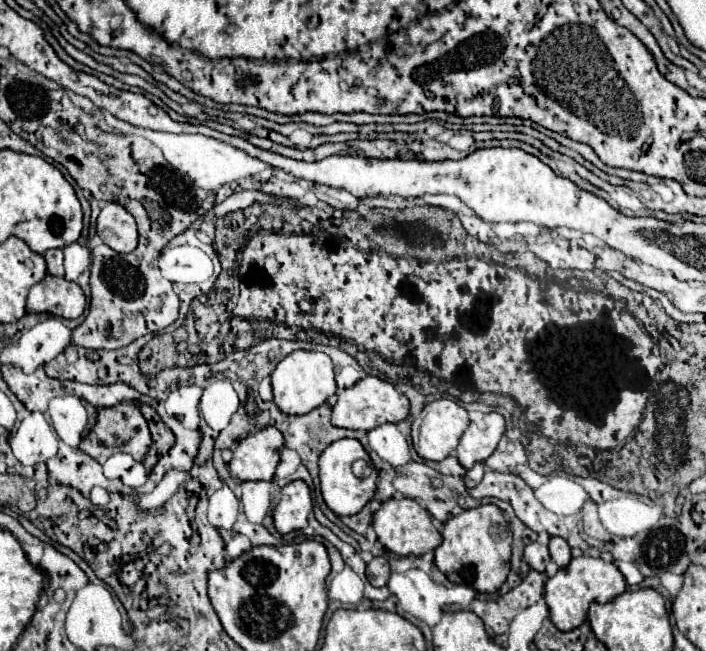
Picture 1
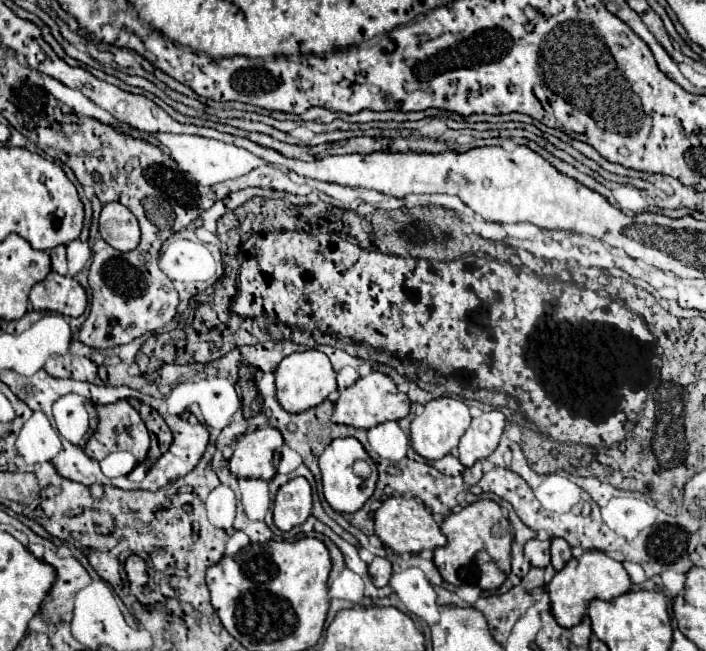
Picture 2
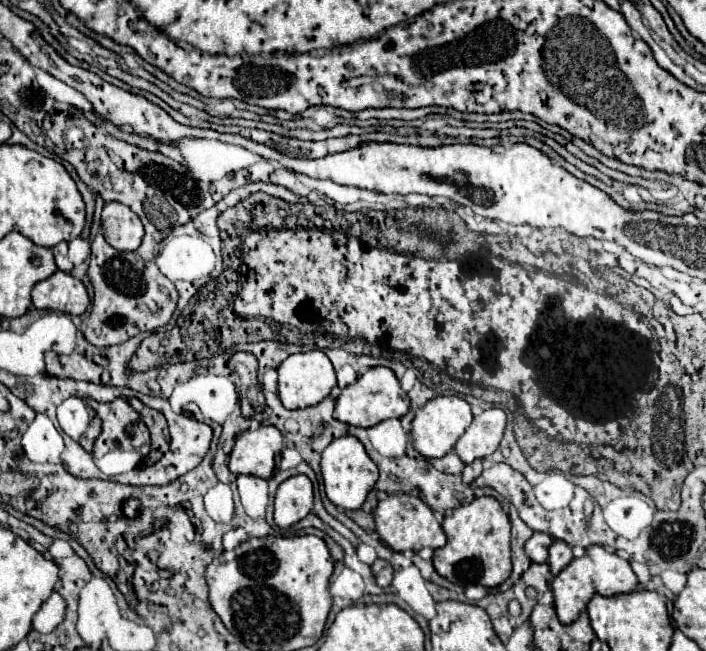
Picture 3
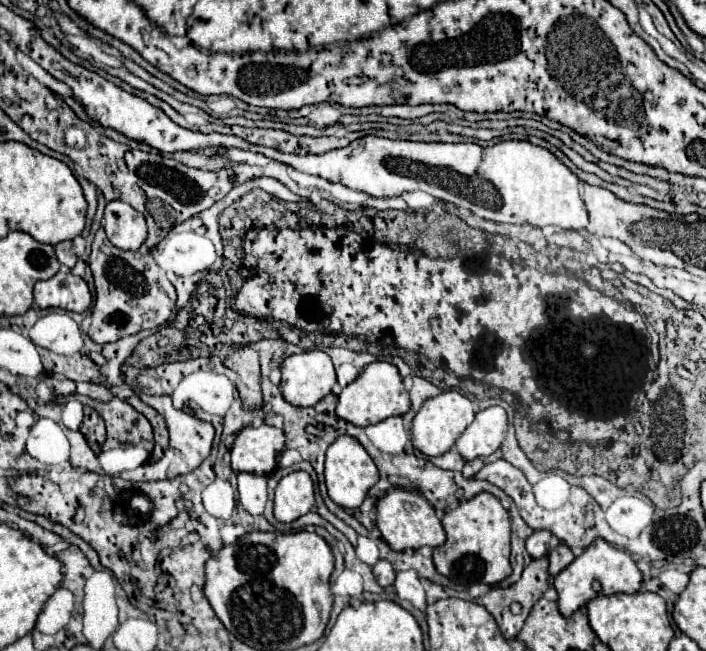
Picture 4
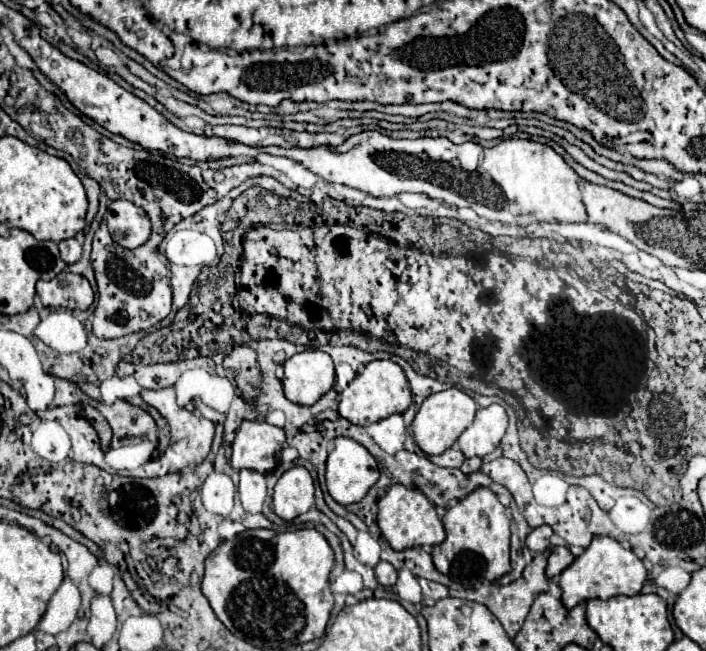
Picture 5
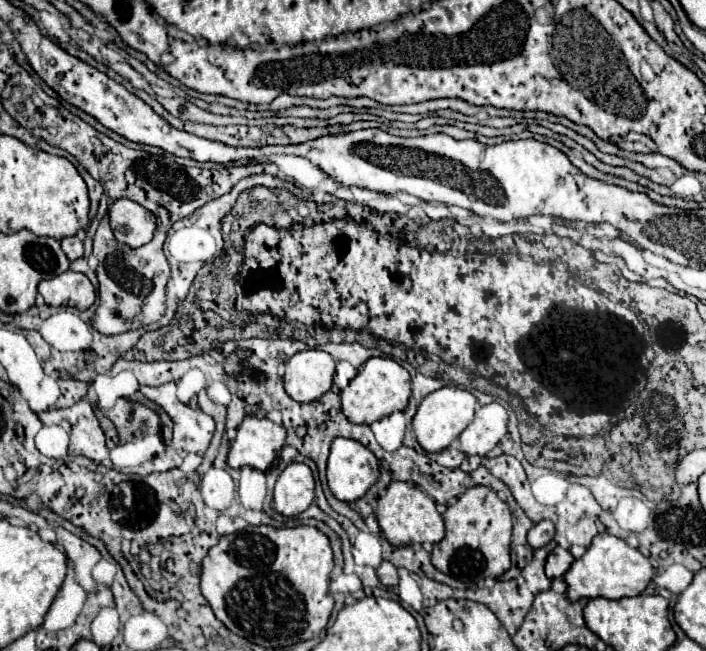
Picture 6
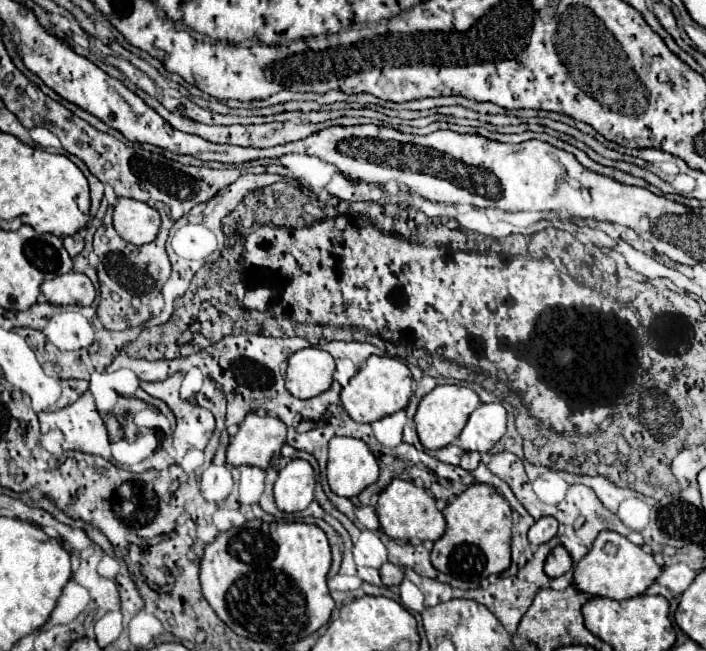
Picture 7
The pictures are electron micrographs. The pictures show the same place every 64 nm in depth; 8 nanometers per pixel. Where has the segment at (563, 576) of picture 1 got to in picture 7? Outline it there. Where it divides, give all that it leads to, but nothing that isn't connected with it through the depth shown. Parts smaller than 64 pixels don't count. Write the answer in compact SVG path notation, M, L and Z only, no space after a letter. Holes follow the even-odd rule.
M604 530L594 540L594 546L590 548L590 552L578 562L574 572L574 584L582 592L588 592L594 596L624 600L624 598L644 594L644 590L656 582L662 570L664 568L654 560L652 554L644 552L642 546L632 544L626 536L618 532Z

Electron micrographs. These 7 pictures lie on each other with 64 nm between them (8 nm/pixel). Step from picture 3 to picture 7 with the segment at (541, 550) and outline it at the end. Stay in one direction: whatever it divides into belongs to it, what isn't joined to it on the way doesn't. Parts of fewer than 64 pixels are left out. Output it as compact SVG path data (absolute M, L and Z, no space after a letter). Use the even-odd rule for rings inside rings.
M544 516L532 524L532 528L528 530L528 540L532 544L544 544L550 538L554 538L556 532L558 532L558 520L552 516Z

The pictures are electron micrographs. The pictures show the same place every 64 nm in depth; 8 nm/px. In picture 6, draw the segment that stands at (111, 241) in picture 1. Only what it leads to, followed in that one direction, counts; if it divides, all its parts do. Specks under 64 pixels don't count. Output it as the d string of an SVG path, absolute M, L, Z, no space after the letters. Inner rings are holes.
M120 198L110 206L110 226L118 242L138 248L152 240L156 232L156 216L142 204Z

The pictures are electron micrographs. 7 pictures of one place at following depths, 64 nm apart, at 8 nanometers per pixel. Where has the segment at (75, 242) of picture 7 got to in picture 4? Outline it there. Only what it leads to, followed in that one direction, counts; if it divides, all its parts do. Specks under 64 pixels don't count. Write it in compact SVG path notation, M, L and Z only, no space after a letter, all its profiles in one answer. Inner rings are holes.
M66 240L66 242L60 242L54 246L56 248L56 256L60 260L60 264L68 266L68 268L74 268L74 264L78 262L78 256L72 254L72 242Z

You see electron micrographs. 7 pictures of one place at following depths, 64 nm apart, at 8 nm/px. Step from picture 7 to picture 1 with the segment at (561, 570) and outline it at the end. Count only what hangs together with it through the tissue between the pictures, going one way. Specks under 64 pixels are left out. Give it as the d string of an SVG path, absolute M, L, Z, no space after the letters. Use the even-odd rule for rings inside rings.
M558 536L550 538L548 548L550 548L550 556L558 564L558 568L568 566L568 562L570 562L572 556L570 556L570 546L568 546L568 542L564 538L558 538Z

